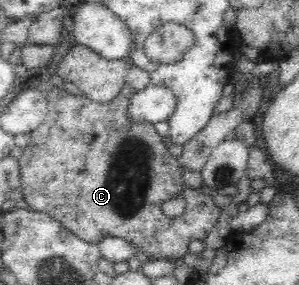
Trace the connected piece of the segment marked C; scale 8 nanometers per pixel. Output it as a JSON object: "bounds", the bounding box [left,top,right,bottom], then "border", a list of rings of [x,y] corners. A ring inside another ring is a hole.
{"bounds":[18,86,220,259],"border":[[[129,86],[123,87],[123,90],[119,92],[119,95],[107,103],[97,103],[91,101],[85,96],[73,96],[65,92],[63,87],[56,87],[50,90],[46,96],[48,101],[48,112],[45,119],[39,127],[36,127],[33,131],[30,131],[29,141],[27,147],[23,150],[23,155],[18,158],[20,172],[21,172],[21,190],[24,195],[24,200],[27,202],[27,207],[33,211],[40,211],[49,214],[53,219],[60,221],[63,227],[66,227],[69,231],[72,231],[79,239],[87,241],[89,243],[98,242],[104,237],[121,237],[133,245],[133,248],[137,248],[139,252],[145,252],[146,257],[151,256],[152,259],[167,259],[168,257],[182,258],[183,255],[189,252],[189,243],[195,239],[205,240],[207,235],[219,219],[220,207],[217,207],[213,203],[213,198],[207,194],[204,194],[200,189],[189,187],[183,178],[181,178],[182,168],[181,163],[178,162],[178,158],[171,155],[163,143],[163,137],[161,137],[155,126],[152,123],[135,123],[128,118],[128,105],[133,97],[133,94],[137,92],[131,90]],[[180,194],[186,201],[185,211],[177,217],[168,217],[163,214],[161,205],[171,199],[173,195]]]}

